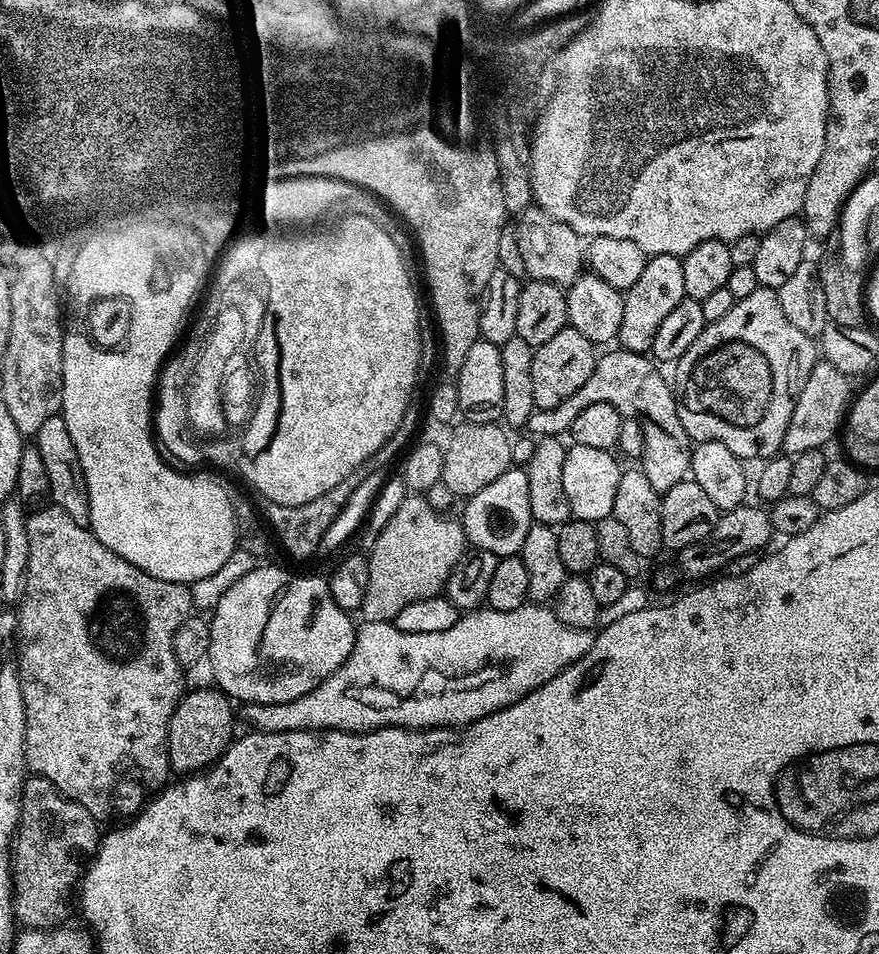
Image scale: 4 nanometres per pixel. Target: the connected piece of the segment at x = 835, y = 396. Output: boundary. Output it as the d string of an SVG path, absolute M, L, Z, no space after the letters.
M818 360L807 378L806 386L799 392L795 402L794 412L790 416L790 423L786 428L783 451L794 457L800 452L823 449L824 444L831 442L840 424L843 425L846 409L849 407L851 381L829 362Z

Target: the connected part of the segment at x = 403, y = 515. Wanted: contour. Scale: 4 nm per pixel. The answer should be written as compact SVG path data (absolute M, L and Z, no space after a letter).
M408 494L385 528L375 533L372 552L367 553L370 578L366 582L366 598L359 609L364 620L392 622L398 610L410 606L410 602L441 595L450 570L464 557L463 523L443 516L426 499L420 494Z

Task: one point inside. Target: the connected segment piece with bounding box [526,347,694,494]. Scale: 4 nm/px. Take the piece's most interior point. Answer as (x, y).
(629, 381)

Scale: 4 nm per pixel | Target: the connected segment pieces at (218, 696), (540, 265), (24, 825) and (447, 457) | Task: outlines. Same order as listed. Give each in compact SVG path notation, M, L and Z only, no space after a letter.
M215 686L196 688L181 695L168 727L168 766L173 773L203 772L232 745L232 707L233 701Z
M538 206L519 213L520 225L514 228L518 238L518 250L522 250L525 273L533 280L567 286L582 275L586 264L586 248L582 238L570 226L558 222Z
M31 775L23 786L22 812L13 840L12 891L17 923L28 928L59 927L68 914L68 892L75 889L102 839L99 823L81 803L66 799L49 779Z
M470 420L457 423L452 430L452 437L449 438L448 444L443 445L441 481L443 487L448 487L454 495L467 498L478 494L478 490L490 486L494 478L506 474L506 470L513 467L512 444L507 436L509 433L499 423L487 424Z

